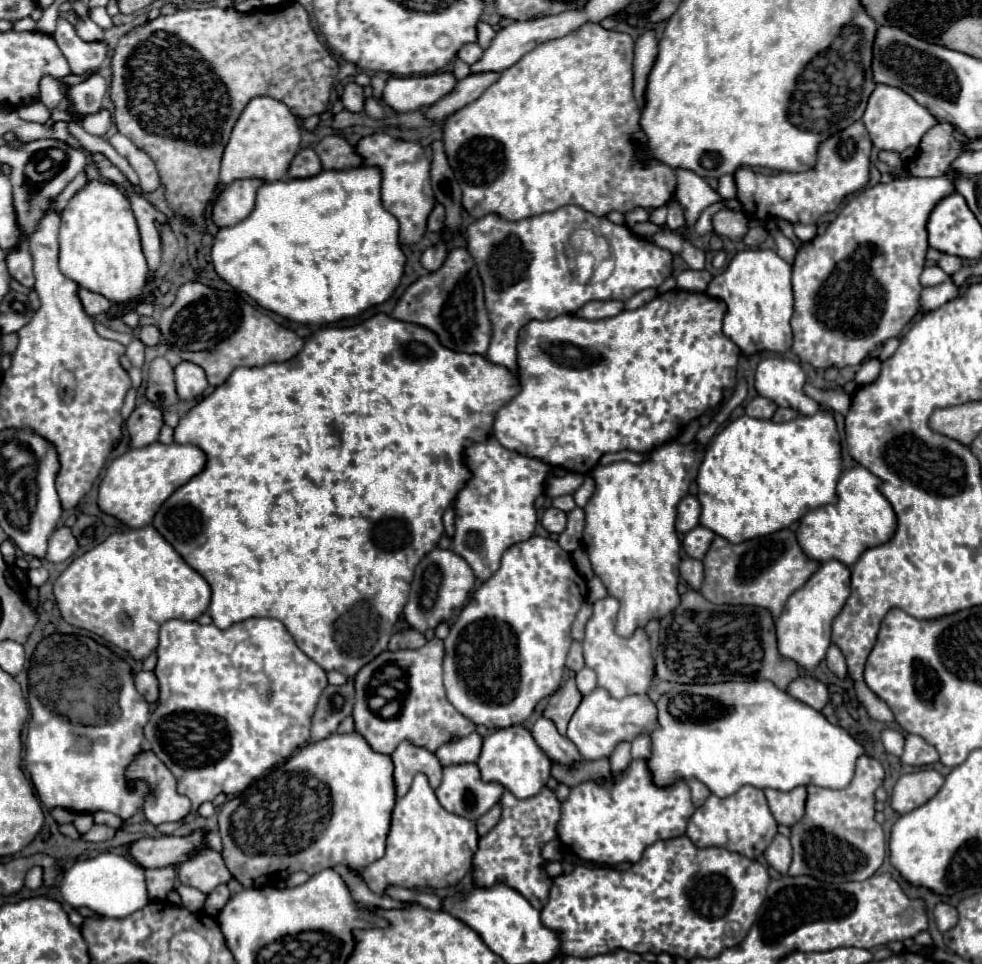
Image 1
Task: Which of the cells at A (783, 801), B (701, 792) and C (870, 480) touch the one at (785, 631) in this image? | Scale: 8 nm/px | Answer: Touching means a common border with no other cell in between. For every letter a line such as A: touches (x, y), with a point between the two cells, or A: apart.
A: apart
B: apart
C: touches (836, 560)

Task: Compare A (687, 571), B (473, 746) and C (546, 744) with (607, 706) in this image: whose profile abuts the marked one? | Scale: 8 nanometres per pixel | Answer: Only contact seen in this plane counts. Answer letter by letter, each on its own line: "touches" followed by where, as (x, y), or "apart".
A: apart
B: apart
C: touches (574, 746)

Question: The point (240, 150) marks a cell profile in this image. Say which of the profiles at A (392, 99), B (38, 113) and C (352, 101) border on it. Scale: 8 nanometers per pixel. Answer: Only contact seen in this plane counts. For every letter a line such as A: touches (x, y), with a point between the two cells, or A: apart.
A: apart
B: apart
C: apart

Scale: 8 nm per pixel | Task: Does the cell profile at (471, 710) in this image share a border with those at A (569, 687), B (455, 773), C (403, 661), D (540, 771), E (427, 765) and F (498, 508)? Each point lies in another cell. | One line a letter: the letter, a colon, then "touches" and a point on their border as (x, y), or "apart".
A: touches (556, 689)
B: apart
C: touches (445, 691)
D: touches (507, 727)
E: apart
F: touches (503, 554)

